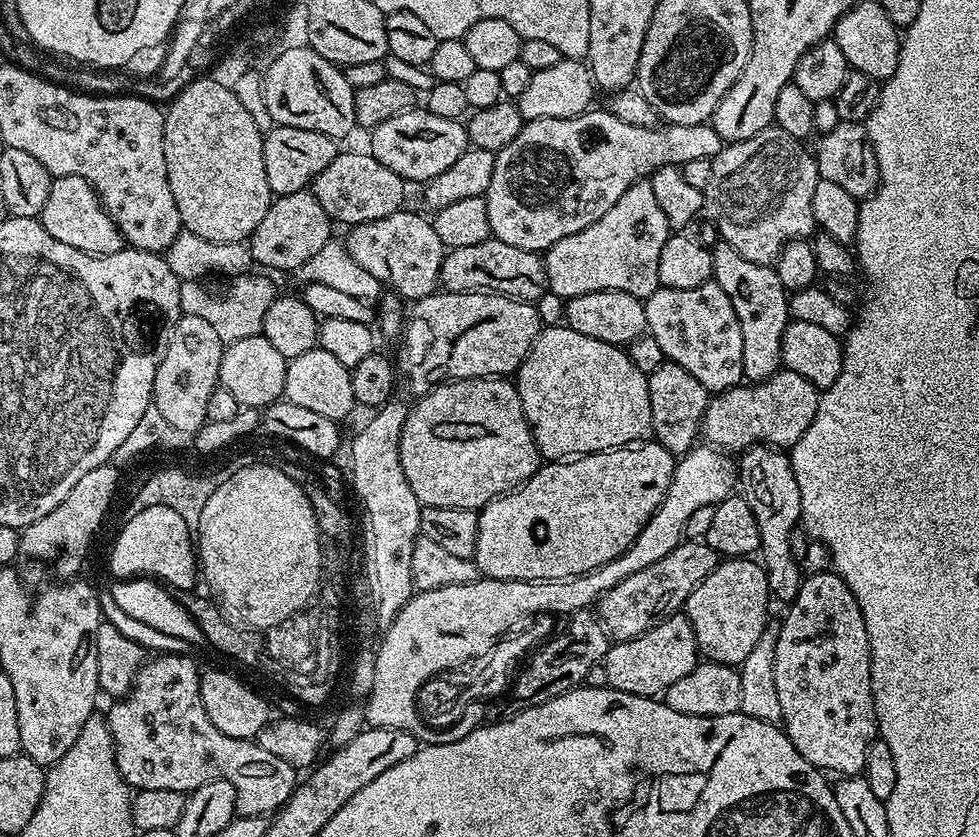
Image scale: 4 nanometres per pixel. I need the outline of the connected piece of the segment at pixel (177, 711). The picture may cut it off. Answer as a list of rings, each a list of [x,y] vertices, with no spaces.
[[[188,654],[153,655],[128,695],[119,697],[106,712],[122,778],[132,790],[178,790],[185,794],[211,780],[225,780],[234,786],[239,815],[275,813],[291,798],[298,783],[297,769],[262,750],[255,739],[230,738],[210,722],[206,706],[202,706],[202,672],[191,658]]]

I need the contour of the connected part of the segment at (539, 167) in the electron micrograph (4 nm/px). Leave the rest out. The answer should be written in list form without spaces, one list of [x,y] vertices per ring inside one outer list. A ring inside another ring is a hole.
[[[596,111],[574,118],[527,121],[517,137],[496,153],[494,175],[483,195],[495,239],[518,246],[518,250],[543,254],[554,242],[562,242],[562,238],[598,222],[637,180],[651,177],[667,164],[711,160],[726,143],[711,123],[665,123],[643,128],[624,122],[610,111]]]

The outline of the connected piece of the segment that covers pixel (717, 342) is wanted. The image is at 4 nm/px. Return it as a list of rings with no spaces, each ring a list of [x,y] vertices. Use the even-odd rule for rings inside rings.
[[[715,281],[693,290],[659,287],[644,301],[649,335],[655,338],[671,363],[694,375],[712,394],[734,388],[743,381],[742,330],[730,298]]]

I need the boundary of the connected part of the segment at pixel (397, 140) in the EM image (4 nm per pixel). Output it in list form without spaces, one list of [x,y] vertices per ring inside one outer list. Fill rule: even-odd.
[[[413,110],[394,114],[394,118],[386,118],[377,128],[371,129],[372,148],[370,154],[382,162],[394,174],[398,174],[405,182],[420,180],[427,182],[438,174],[450,170],[458,158],[468,151],[468,129],[460,120],[438,118],[438,114],[430,114],[426,110]]]

